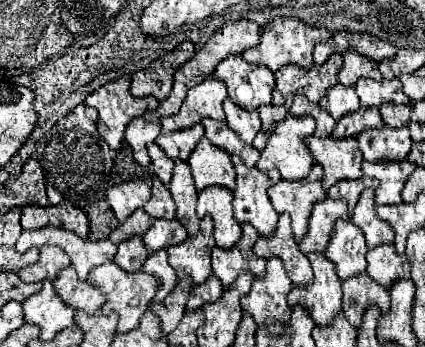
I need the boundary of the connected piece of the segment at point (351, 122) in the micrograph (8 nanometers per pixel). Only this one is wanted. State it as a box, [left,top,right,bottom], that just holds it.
[332,106,384,138]

